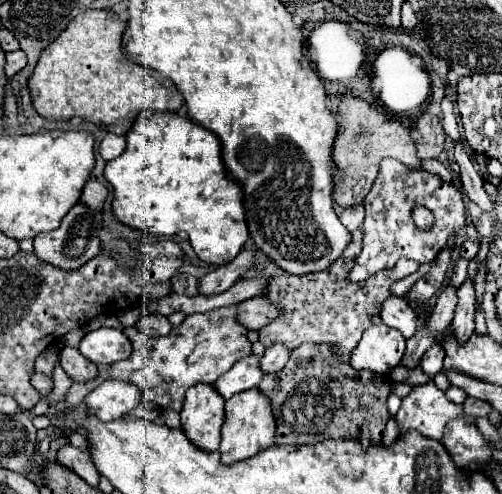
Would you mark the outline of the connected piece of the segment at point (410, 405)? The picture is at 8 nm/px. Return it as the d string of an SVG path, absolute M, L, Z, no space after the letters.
M426 382L414 386L402 400L396 418L400 434L416 428L422 436L440 440L444 426L454 418L462 418L462 406L450 402L444 392L434 386L434 382Z

